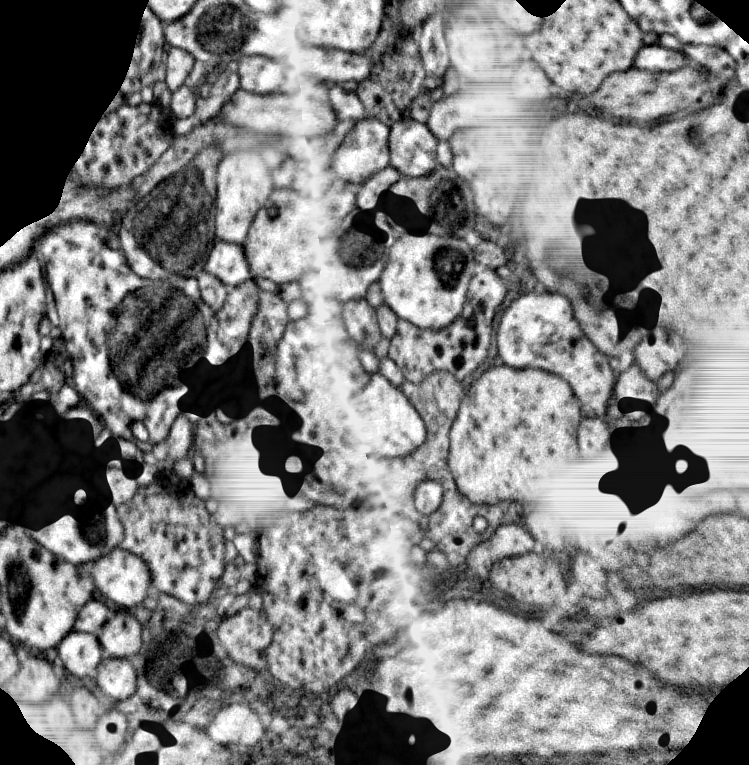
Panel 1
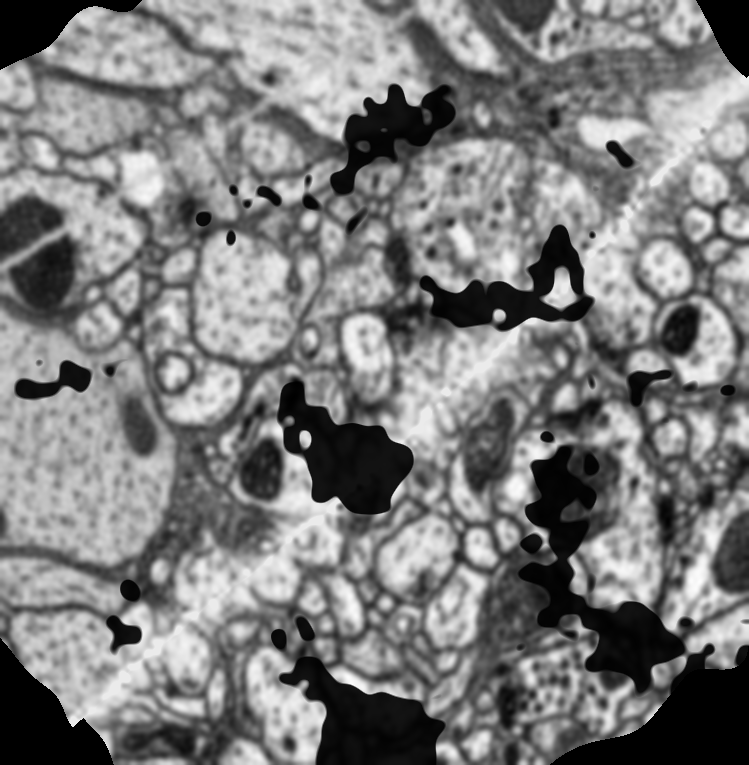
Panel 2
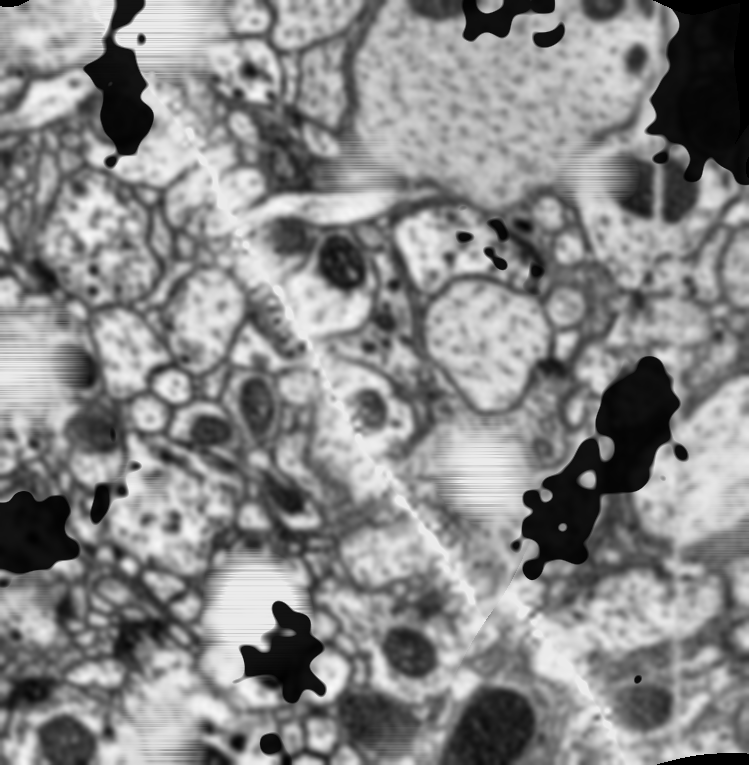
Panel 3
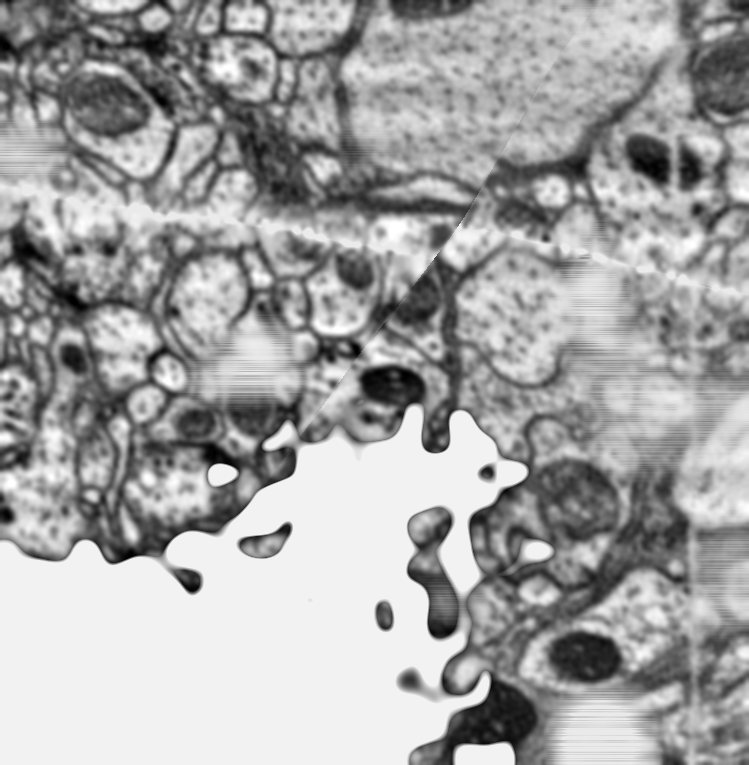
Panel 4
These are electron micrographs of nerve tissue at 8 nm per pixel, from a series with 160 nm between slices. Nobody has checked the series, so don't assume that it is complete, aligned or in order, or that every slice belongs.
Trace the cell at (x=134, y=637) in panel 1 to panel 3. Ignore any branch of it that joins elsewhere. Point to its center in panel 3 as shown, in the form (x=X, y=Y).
(x=323, y=737)

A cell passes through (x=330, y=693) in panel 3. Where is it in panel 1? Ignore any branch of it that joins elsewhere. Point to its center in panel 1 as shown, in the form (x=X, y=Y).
(x=123, y=578)

